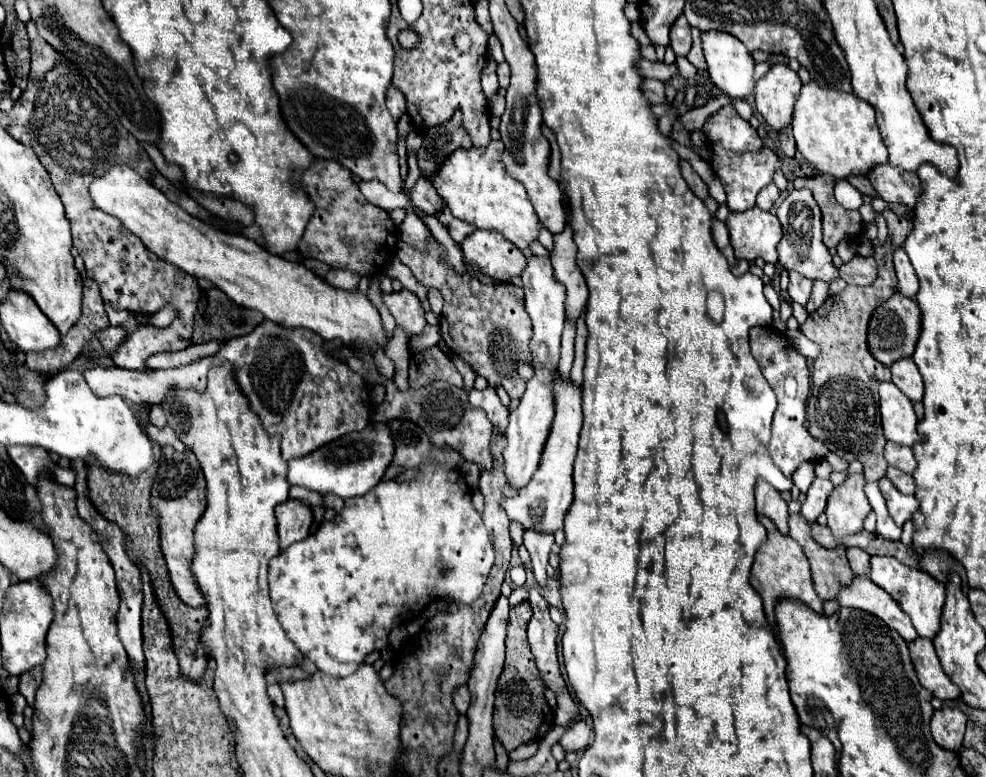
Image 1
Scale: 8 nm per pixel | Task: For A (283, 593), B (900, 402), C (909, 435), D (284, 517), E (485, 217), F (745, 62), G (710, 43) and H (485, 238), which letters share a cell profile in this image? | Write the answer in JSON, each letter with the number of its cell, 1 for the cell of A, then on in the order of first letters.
{"A":1,"B":2,"C":2,"D":3,"E":4,"F":5,"G":5,"H":6}

